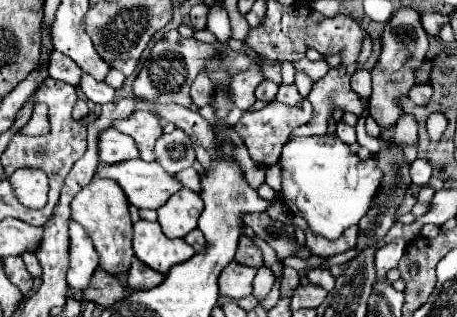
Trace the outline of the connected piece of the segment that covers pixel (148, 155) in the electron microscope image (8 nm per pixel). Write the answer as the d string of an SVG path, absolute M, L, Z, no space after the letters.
M134 111L130 117L122 121L114 121L114 127L126 135L130 135L136 141L136 147L140 151L140 159L154 161L154 143L162 135L160 121L150 111Z

